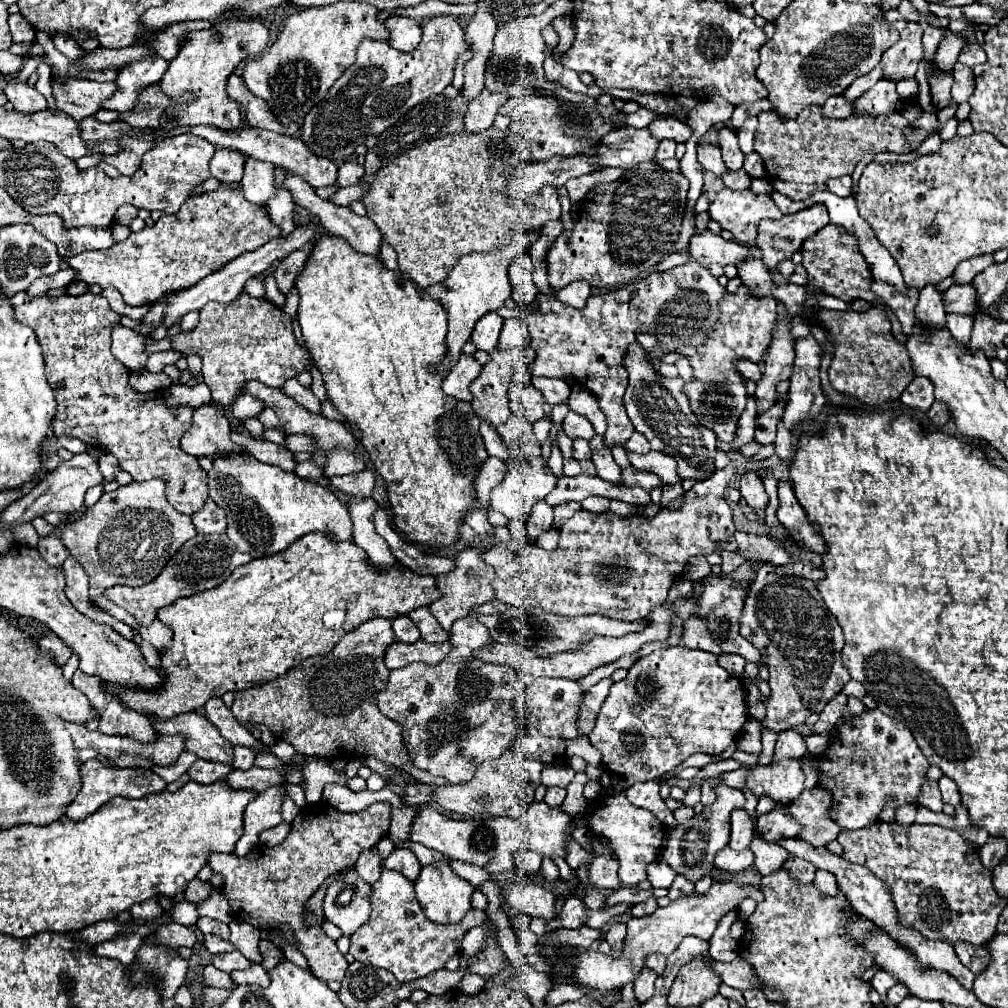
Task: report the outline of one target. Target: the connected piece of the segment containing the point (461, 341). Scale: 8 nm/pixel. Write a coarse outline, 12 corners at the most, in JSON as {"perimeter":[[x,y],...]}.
{"perimeter":[[541,229],[463,255],[427,287],[445,307],[451,369],[475,323],[513,297],[509,267]]}

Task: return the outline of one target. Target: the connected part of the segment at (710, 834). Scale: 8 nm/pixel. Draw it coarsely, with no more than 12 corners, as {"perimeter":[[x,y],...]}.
{"perimeter":[[717,789],[691,823],[665,835],[671,869],[697,883],[729,843],[739,789]]}

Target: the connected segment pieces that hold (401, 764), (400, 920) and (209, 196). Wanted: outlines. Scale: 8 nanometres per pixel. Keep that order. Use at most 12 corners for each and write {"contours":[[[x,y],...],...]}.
{"contours":[[[383,617],[273,683],[237,691],[239,723],[303,755],[373,755],[419,783],[377,711],[395,641]],[[381,871],[349,953],[409,983],[443,969],[485,921],[429,921],[413,883]],[[237,187],[63,261],[127,305],[193,287],[281,229]]]}

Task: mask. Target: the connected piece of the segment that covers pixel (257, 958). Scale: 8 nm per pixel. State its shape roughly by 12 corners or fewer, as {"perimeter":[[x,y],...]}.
{"perimeter":[[237,919],[229,941],[251,963],[261,963],[259,929]]}

